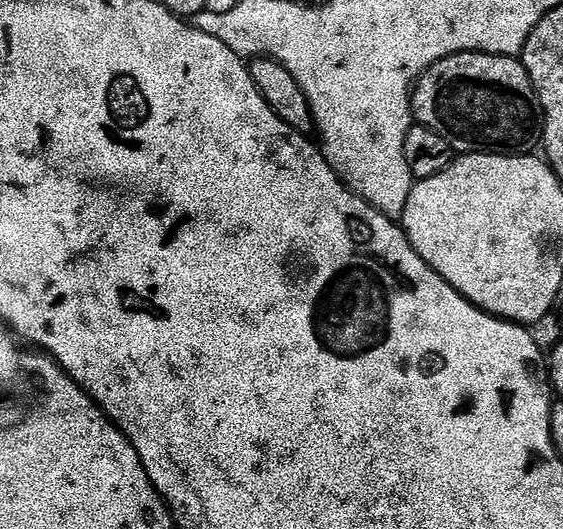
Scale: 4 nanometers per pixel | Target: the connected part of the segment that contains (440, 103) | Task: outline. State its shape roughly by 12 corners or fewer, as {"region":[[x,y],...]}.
{"region":[[459,52],[412,119],[456,154],[526,156],[544,111],[523,59]]}

